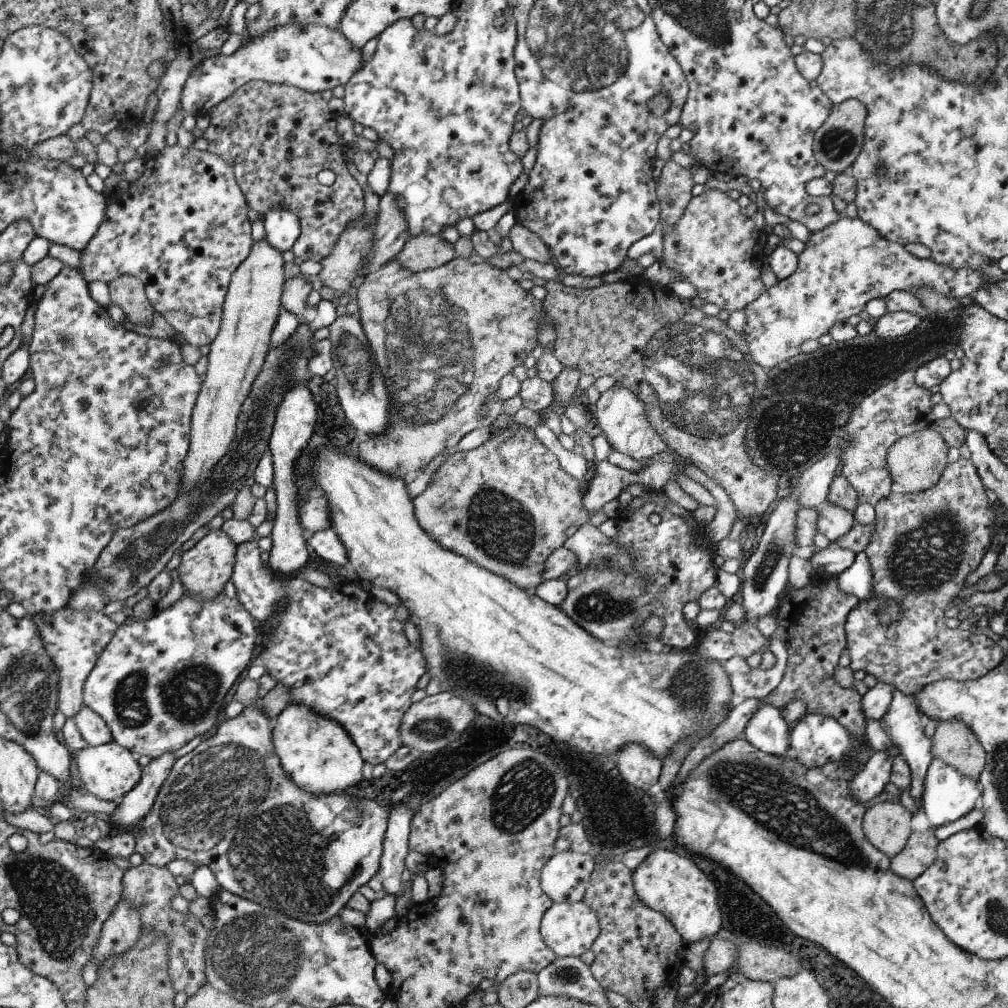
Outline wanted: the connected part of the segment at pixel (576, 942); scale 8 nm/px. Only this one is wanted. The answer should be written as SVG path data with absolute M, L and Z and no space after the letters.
M583 900L575 903L553 903L544 913L539 928L542 940L556 957L580 957L591 950L601 931L599 918Z

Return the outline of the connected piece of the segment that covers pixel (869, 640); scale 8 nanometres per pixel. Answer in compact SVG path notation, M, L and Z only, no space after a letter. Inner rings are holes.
M959 459L955 462L950 462L946 465L942 476L935 482L933 487L928 490L923 490L919 493L890 493L888 498L882 499L875 506L875 528L871 536L870 543L866 546L864 552L868 557L872 576L873 576L873 595L870 598L862 599L849 612L847 621L845 622L845 631L847 634L847 648L851 650L850 668L855 676L859 678L863 674L870 674L874 676L878 683L888 683L889 685L898 688L904 694L913 695L923 689L923 686L929 685L931 682L942 679L952 679L955 681L975 681L994 670L1005 658L1005 650L1003 644L994 642L992 638L980 636L980 634L972 634L972 632L964 632L960 628L950 630L946 626L946 609L951 608L952 605L959 601L959 596L964 586L966 585L966 576L972 574L980 566L984 554L990 550L992 540L994 539L995 525L997 524L997 514L991 507L992 497L982 484L980 475L977 473L976 467L971 459ZM887 601L896 601L901 608L901 615L897 621L891 622L884 626L878 618L877 612L881 608L880 605L886 605Z

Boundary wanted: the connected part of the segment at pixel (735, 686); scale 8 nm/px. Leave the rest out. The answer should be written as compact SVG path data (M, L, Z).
M772 636L773 652L776 654L776 664L766 670L765 668L752 669L746 659L741 656L733 656L722 662L727 672L733 694L738 698L764 699L774 690L784 676L788 654L782 644L783 640Z

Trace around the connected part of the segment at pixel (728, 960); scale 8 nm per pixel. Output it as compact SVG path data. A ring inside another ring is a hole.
M718 937L711 938L710 946L703 958L703 976L711 976L728 971L736 962L738 947L735 942Z

